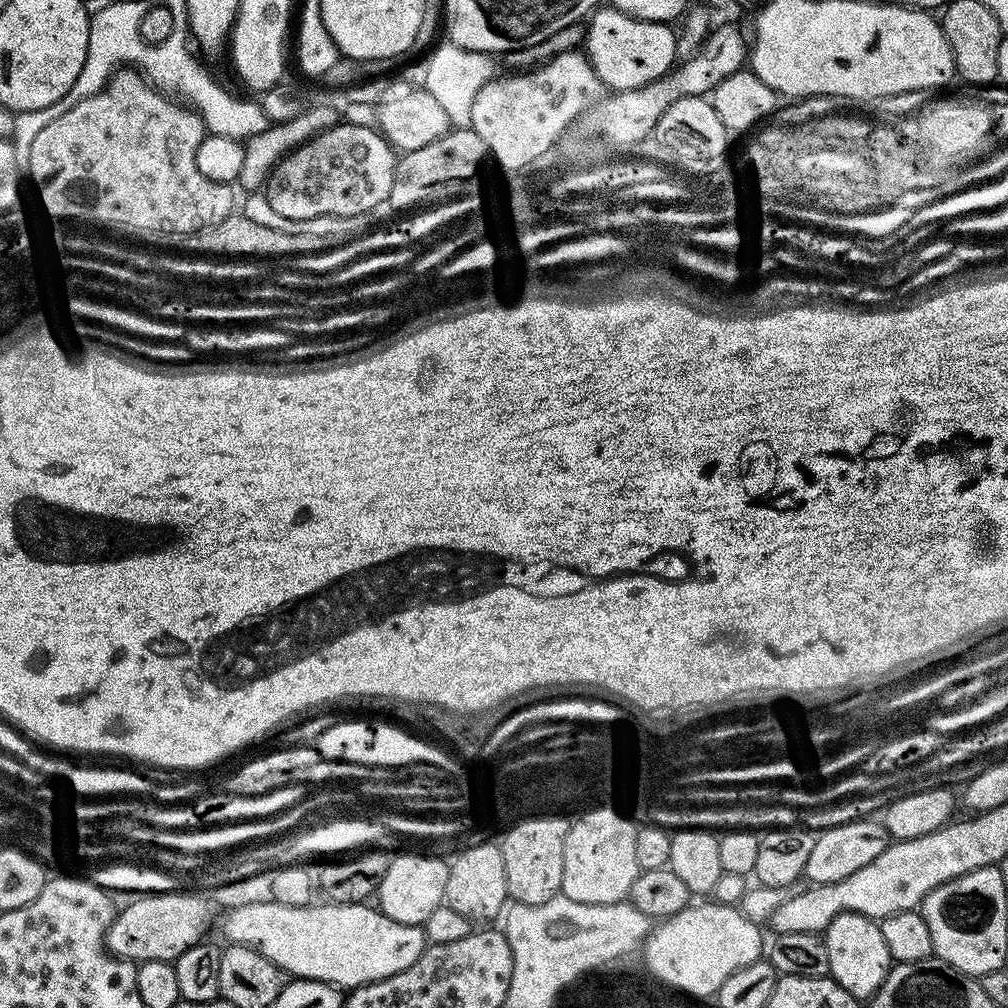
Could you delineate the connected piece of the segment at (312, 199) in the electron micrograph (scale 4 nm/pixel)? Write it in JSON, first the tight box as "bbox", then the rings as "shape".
{"bbox":[266,122,397,219],"shape":[[[341,122],[318,133],[281,158],[268,175],[266,197],[271,209],[285,218],[310,219],[319,215],[360,214],[388,198],[391,183],[394,182],[397,159],[392,145],[375,127],[367,128]]]}

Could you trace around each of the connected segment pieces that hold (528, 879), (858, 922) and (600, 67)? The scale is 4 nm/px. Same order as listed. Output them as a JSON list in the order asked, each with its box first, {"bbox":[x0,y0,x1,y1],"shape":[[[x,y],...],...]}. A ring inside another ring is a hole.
[{"bbox":[499,814,570,904],"shape":[[[545,814],[532,819],[525,818],[511,825],[499,841],[502,862],[506,862],[506,886],[515,903],[540,904],[560,894],[562,886],[562,862],[564,843],[570,827],[560,814]]]},{"bbox":[822,912,894,1002],"shape":[[[839,912],[822,939],[830,954],[831,979],[861,1002],[875,996],[894,963],[890,950],[886,950],[879,923],[857,912]]]},{"bbox":[586,6,677,89],"shape":[[[611,6],[602,8],[591,17],[588,25],[586,54],[609,89],[641,88],[672,71],[677,60],[676,36],[671,23],[639,20]]]}]

